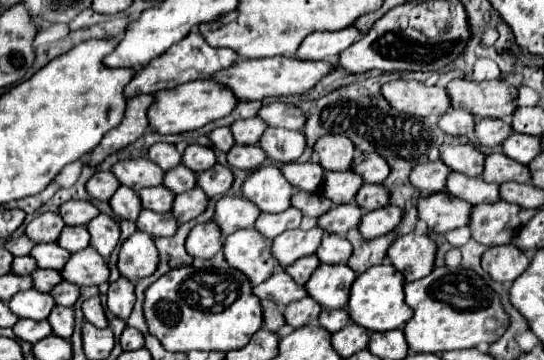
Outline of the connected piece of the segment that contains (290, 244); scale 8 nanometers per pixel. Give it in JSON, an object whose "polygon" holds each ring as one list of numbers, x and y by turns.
{"polygon":[[318,225,308,231,304,231,304,229,284,231,282,235,278,235,274,239,272,255,280,261,282,267,288,267,296,259,316,253,318,245,322,243,322,237,324,237,324,233,322,233,322,229,318,229]]}

